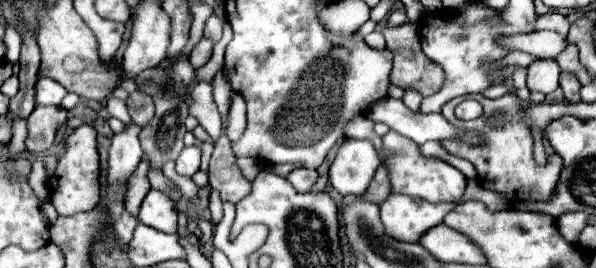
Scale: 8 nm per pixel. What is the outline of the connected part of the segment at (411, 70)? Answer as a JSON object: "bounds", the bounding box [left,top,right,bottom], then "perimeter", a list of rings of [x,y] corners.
{"bounds":[382,23,444,97],"perimeter":[[[402,23],[398,27],[386,25],[386,29],[382,33],[384,33],[384,39],[386,39],[386,49],[390,49],[394,53],[394,69],[392,69],[390,81],[400,89],[414,89],[424,97],[436,93],[442,87],[444,69],[440,69],[440,65],[436,65],[434,61],[424,57],[422,49],[420,49],[418,27],[414,23]]]}

